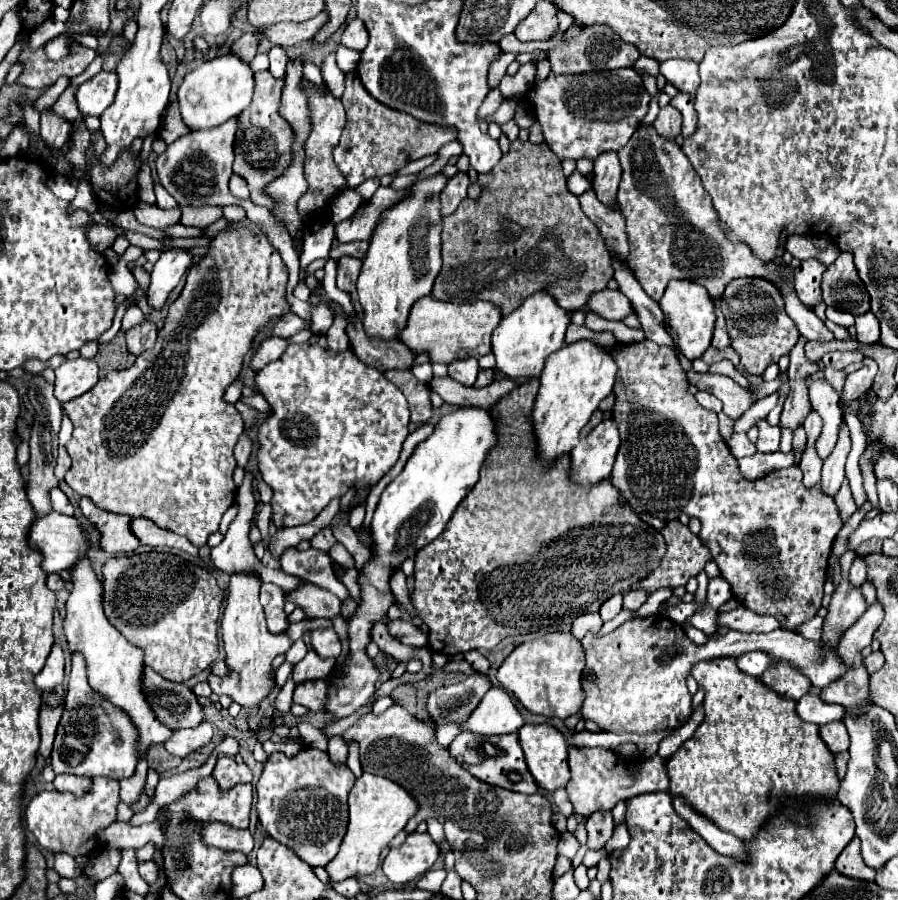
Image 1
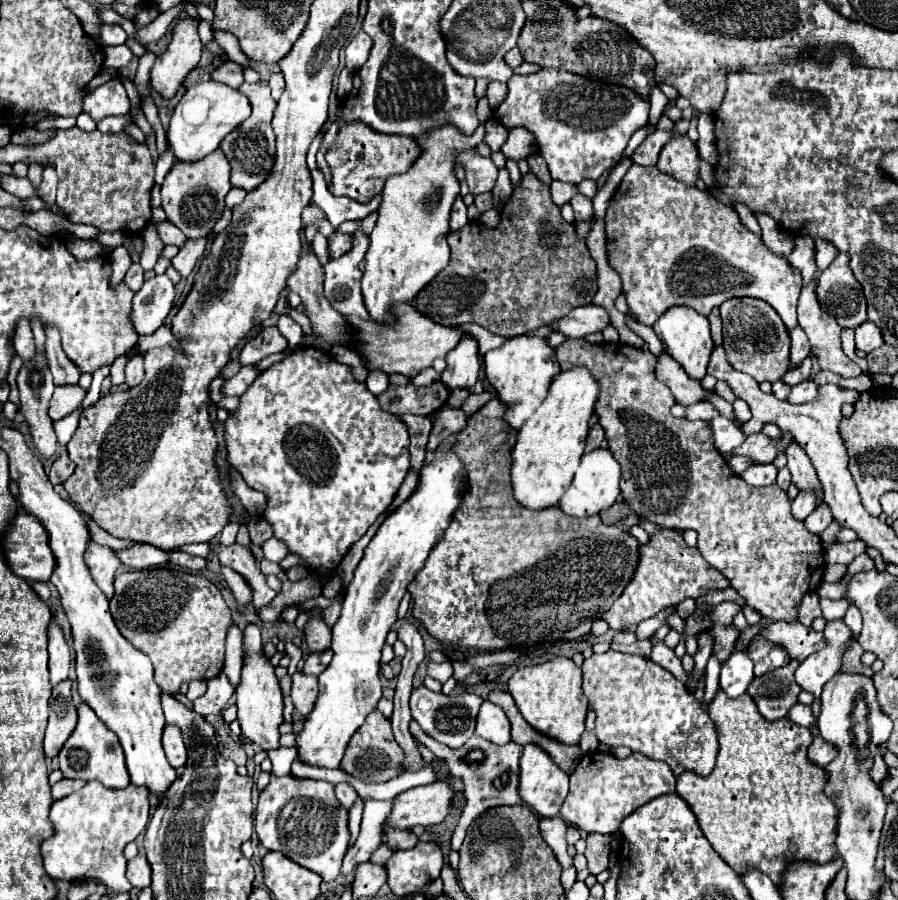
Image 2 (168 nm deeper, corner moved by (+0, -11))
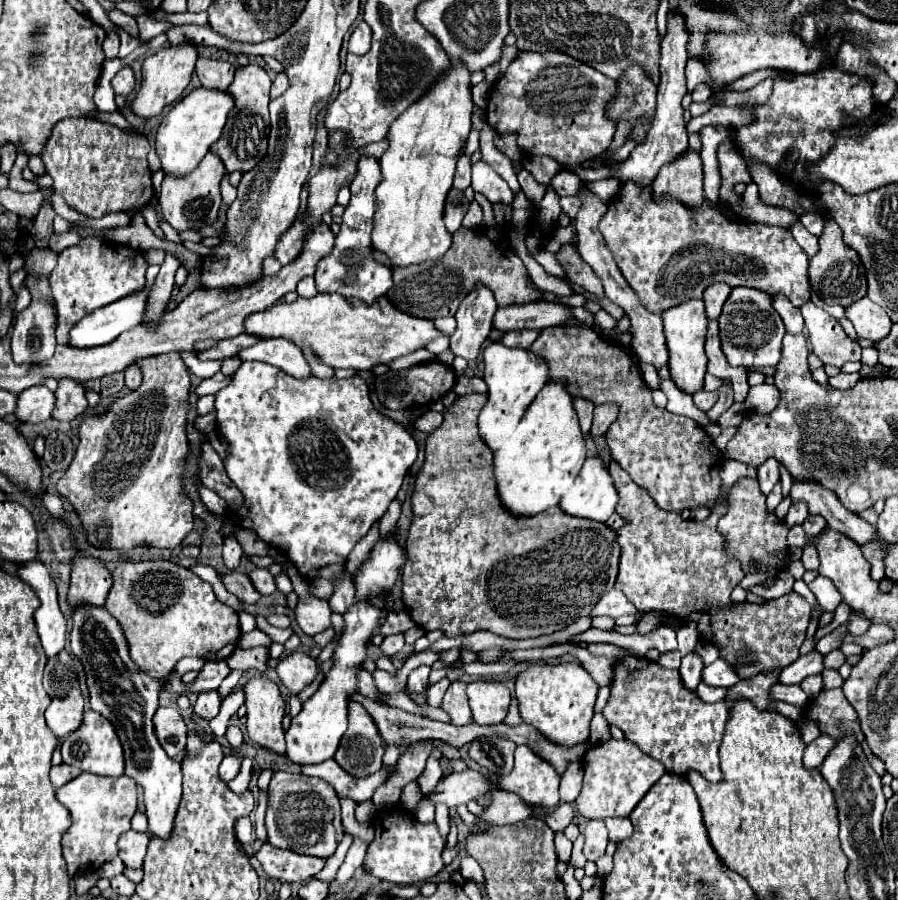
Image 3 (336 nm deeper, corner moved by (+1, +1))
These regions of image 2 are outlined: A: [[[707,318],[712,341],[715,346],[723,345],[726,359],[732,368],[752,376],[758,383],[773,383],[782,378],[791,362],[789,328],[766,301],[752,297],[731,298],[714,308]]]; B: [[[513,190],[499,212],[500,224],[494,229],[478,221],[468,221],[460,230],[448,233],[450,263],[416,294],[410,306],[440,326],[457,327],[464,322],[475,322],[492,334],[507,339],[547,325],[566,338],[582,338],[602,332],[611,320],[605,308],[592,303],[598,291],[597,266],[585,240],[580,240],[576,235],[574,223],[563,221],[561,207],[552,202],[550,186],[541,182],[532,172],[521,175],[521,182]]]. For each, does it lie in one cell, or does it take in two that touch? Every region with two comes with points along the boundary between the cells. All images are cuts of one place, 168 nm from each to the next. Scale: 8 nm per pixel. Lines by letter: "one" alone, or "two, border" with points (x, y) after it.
A: two, border (719, 307), (722, 326), (723, 344)
B: two, border (591, 303), (579, 305), (561, 318), (548, 324)

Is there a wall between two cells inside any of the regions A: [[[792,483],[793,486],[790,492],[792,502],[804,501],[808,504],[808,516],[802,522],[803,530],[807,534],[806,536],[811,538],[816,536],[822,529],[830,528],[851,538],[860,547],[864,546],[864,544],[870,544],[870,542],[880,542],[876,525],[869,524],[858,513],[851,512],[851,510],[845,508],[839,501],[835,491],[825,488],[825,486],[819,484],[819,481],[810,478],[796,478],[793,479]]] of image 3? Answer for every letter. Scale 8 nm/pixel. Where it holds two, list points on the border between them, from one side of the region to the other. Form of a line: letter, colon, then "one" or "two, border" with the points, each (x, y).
A: two, border (808, 513), (818, 513), (826, 522), (827, 527)

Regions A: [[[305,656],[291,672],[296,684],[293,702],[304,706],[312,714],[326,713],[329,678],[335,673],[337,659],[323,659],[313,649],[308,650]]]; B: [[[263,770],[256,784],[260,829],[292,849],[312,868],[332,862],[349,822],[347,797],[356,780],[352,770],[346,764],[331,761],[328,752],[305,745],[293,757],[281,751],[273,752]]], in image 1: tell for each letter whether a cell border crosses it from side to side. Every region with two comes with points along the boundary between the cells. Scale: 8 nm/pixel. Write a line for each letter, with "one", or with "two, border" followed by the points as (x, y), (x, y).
A: two, border (328, 680), (305, 680), (296, 685)
B: one

